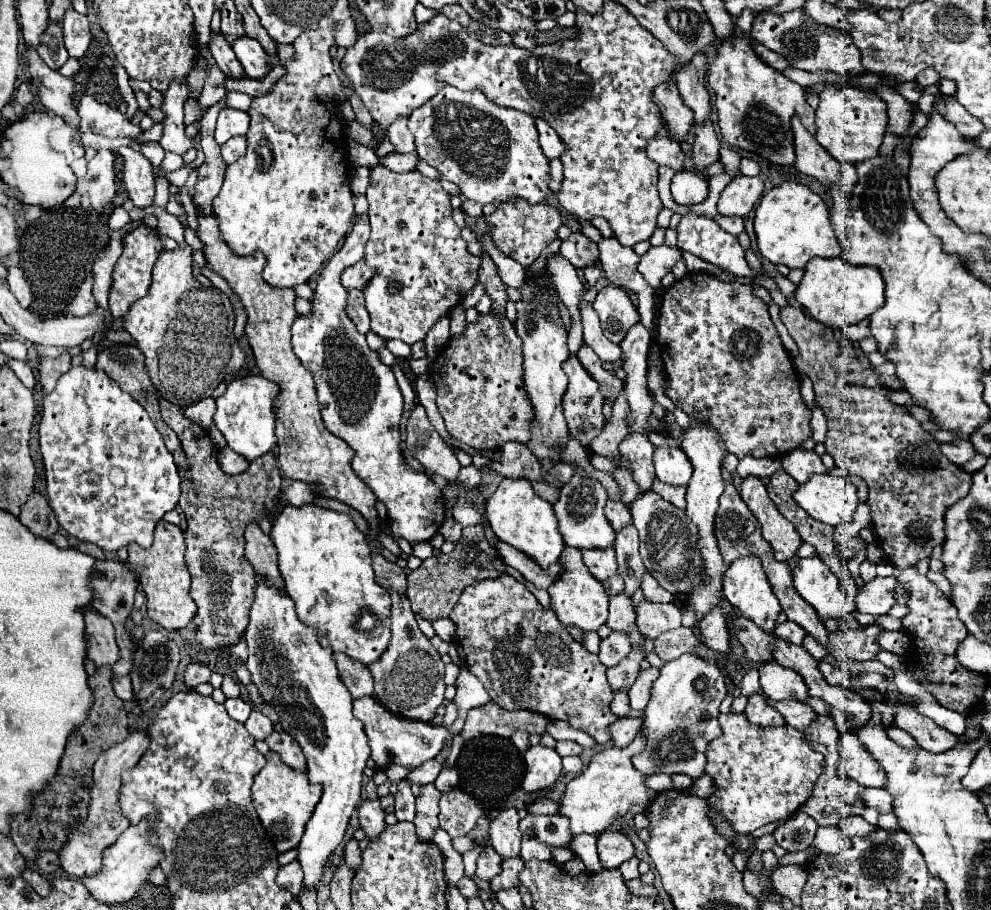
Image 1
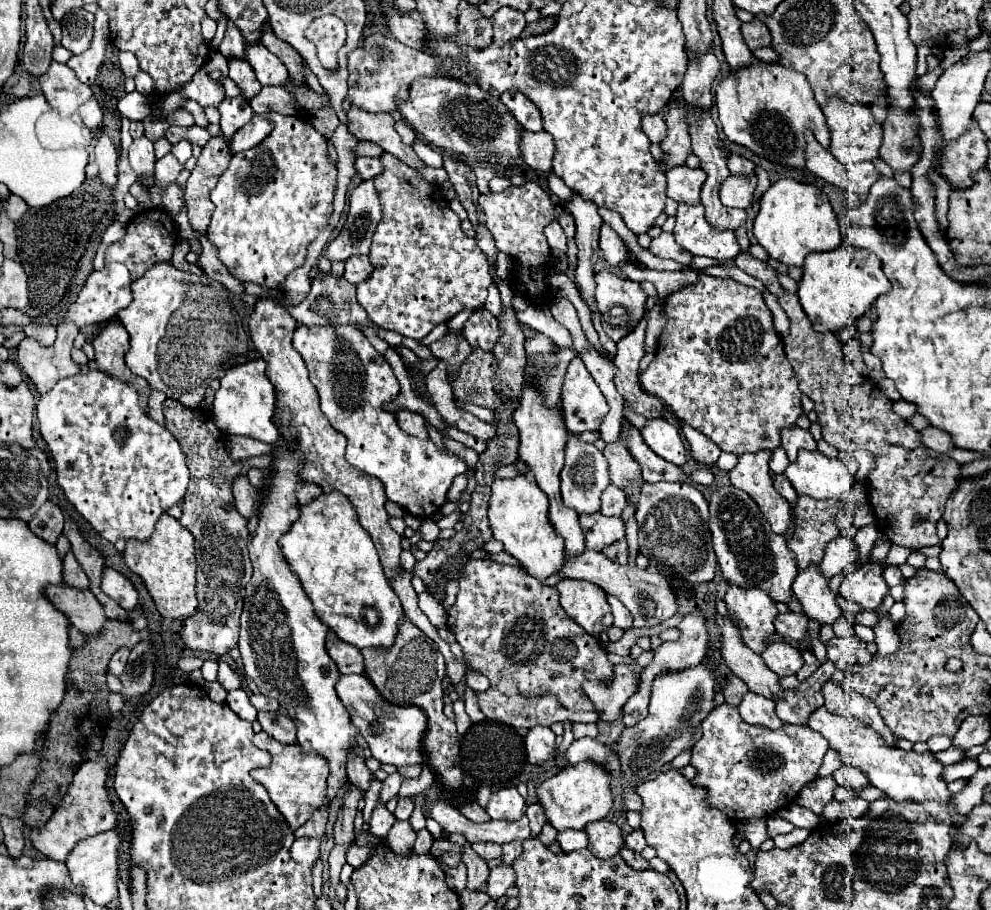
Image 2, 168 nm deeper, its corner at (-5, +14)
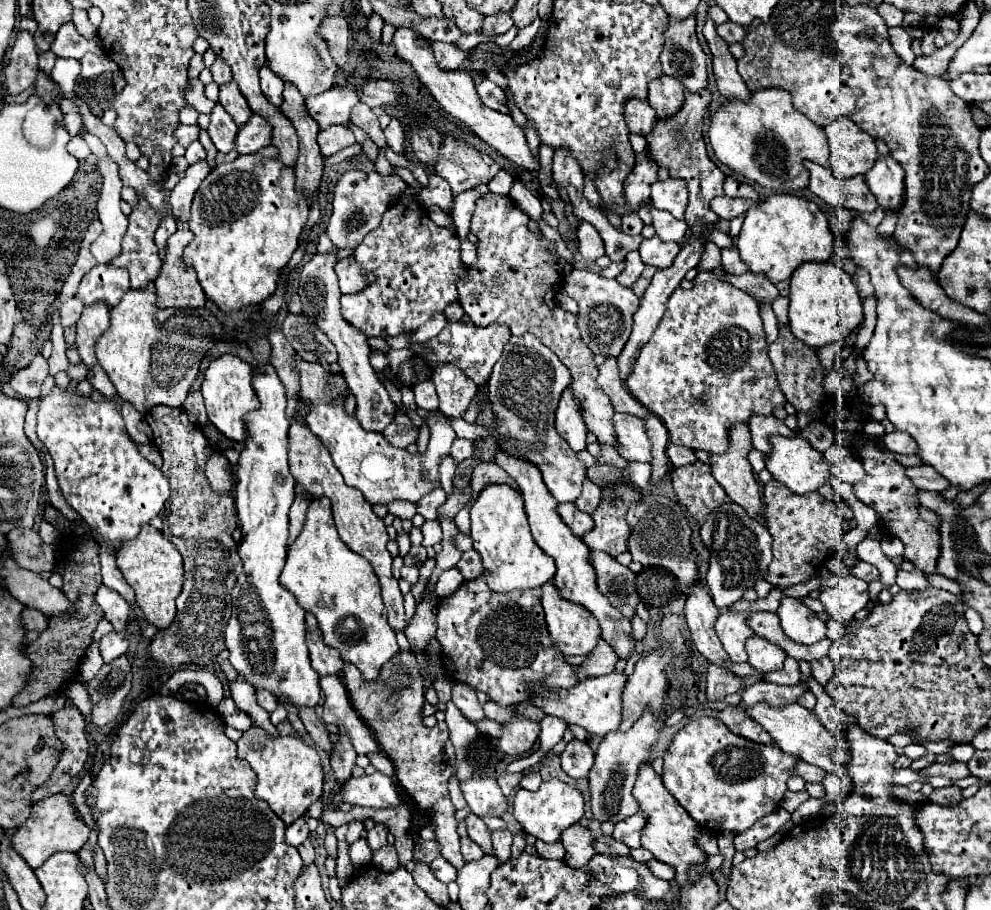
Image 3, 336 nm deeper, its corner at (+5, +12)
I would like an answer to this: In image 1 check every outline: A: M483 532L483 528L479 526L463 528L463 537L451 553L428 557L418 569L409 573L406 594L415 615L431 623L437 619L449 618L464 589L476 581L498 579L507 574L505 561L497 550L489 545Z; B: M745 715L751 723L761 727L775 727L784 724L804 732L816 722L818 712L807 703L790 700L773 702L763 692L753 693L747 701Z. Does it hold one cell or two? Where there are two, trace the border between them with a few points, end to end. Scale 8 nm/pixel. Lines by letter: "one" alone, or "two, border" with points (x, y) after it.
A: one
B: two, border (768, 699), (767, 701), (784, 718), (785, 723)

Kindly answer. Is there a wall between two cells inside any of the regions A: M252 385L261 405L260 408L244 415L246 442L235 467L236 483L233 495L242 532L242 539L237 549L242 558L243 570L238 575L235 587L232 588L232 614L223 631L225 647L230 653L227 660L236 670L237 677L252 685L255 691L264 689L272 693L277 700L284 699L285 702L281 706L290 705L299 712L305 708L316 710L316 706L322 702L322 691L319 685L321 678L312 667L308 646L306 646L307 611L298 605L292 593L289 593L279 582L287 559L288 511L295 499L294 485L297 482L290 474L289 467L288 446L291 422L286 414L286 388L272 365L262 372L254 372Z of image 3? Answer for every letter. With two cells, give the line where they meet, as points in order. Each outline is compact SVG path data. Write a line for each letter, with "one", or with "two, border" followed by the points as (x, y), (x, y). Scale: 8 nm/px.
A: one

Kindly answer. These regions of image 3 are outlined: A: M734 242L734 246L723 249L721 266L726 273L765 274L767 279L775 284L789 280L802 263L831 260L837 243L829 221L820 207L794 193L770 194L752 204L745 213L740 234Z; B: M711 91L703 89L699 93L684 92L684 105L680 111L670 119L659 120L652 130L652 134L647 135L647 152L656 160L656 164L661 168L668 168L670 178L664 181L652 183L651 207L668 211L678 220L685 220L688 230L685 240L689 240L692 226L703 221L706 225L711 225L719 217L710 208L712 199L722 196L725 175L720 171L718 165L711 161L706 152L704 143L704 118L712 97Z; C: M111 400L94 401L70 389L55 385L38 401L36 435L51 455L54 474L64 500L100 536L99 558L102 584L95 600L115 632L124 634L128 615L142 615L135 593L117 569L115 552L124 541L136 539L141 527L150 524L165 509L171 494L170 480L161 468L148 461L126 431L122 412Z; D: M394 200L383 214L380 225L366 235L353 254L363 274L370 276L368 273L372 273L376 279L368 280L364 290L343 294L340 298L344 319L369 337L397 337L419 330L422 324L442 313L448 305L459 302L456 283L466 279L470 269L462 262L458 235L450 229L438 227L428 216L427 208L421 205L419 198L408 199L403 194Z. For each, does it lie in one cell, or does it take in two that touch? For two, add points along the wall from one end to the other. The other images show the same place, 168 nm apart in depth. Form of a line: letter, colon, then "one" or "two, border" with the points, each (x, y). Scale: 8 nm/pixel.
A: two, border (735, 243), (741, 260), (751, 271)
B: two, border (670, 178), (680, 177), (686, 184), (688, 203), (685, 206), (684, 219)
C: two, border (102, 585), (109, 586), (115, 590), (128, 605), (132, 613)
D: one

